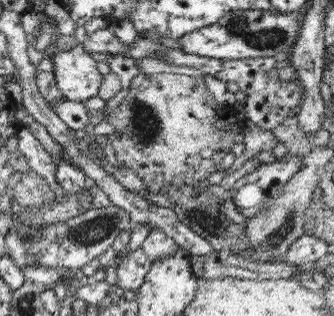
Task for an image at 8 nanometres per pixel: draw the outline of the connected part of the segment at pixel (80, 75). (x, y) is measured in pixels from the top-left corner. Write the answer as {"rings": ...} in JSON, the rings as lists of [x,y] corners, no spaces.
{"rings":[[[80,44],[68,51],[54,52],[53,63],[56,86],[64,94],[70,110],[78,114],[85,100],[98,95],[103,75]]]}

